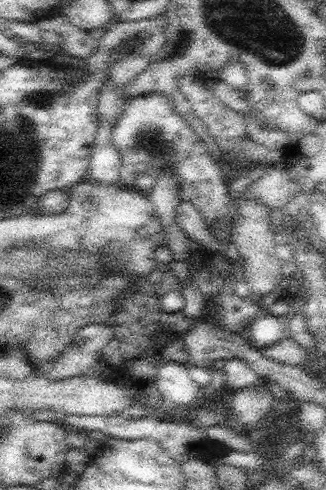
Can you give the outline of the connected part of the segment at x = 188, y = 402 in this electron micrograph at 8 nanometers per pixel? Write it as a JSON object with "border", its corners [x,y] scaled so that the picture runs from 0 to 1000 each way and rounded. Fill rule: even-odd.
{"border":[[[509,737],[485,741],[479,763],[469,767],[469,782],[497,802],[506,833],[525,835],[552,831],[567,835],[592,835],[607,822],[626,822],[629,810],[620,804],[617,788],[586,769],[577,743],[537,741],[534,737]]]}

